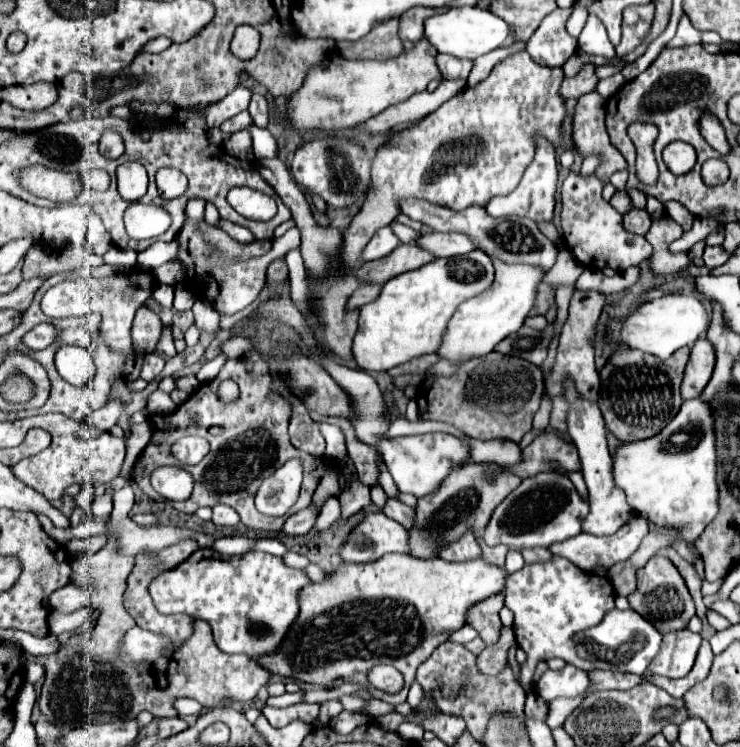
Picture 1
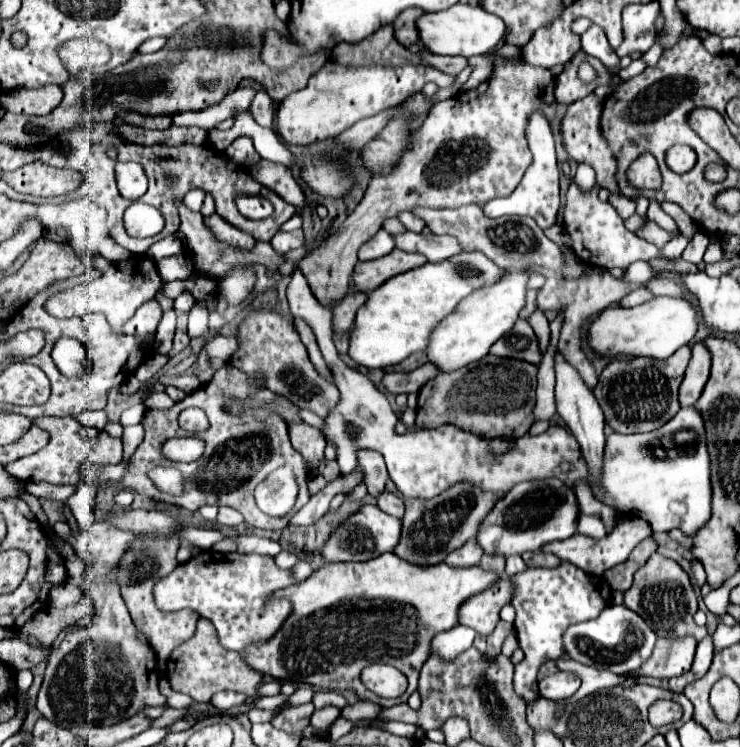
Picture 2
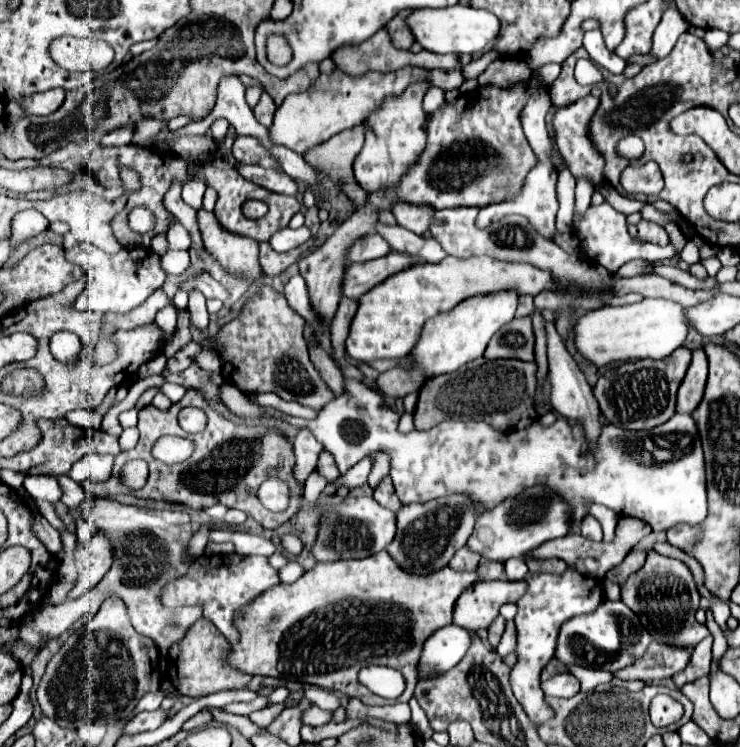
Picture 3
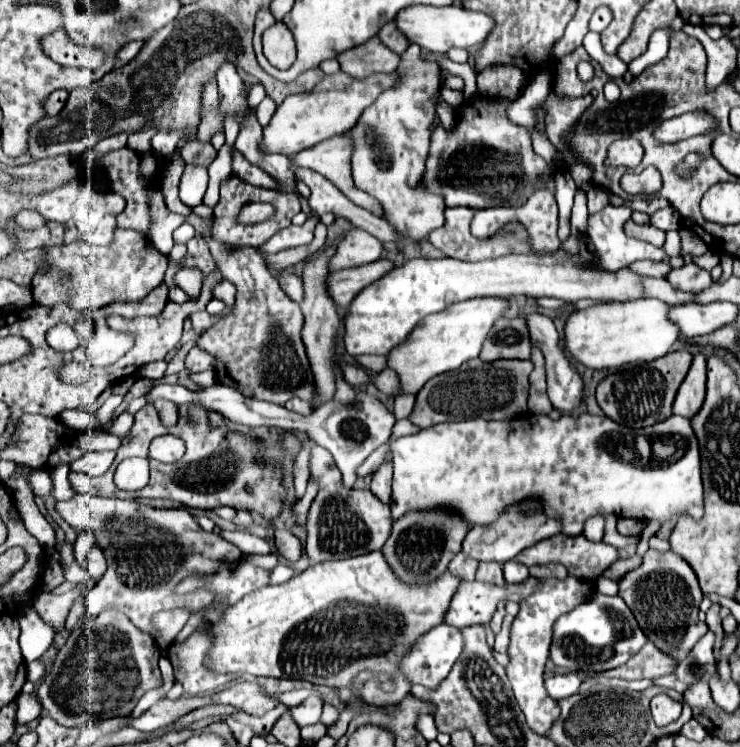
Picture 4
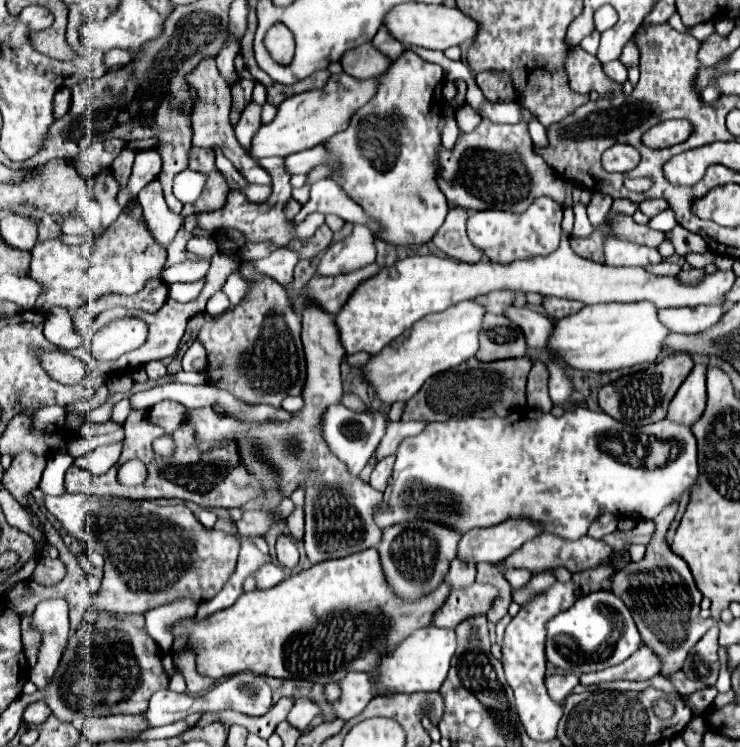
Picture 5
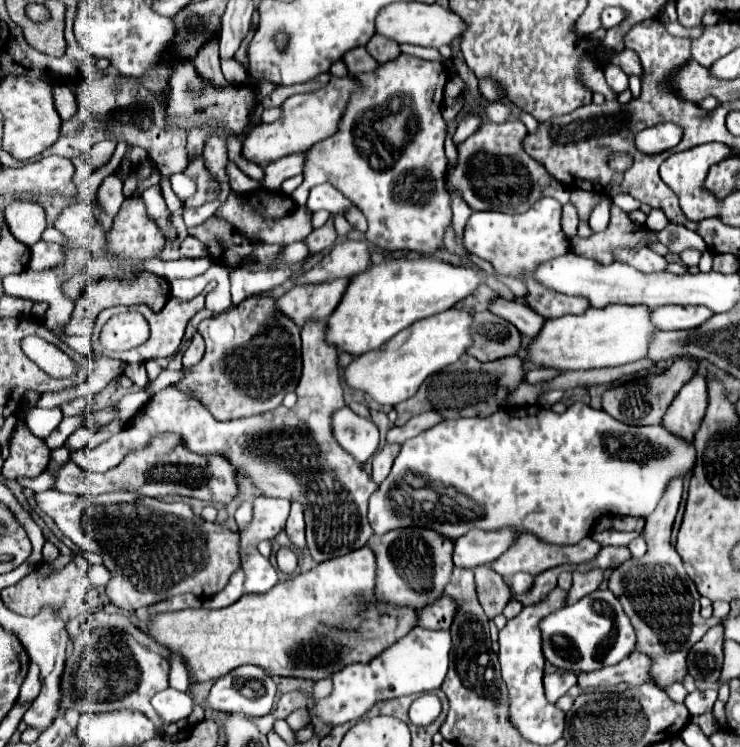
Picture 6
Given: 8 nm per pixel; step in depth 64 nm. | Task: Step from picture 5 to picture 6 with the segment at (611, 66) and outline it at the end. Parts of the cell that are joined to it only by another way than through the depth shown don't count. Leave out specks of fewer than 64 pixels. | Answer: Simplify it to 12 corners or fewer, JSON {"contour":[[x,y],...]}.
{"contour":[[620,66],[604,68],[612,92],[628,90],[628,74]]}

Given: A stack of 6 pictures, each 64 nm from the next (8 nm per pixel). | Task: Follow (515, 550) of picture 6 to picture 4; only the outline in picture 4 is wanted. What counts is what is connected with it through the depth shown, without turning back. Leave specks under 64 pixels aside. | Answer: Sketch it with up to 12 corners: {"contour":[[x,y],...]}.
{"contour":[[550,536],[514,560],[564,564],[572,576],[596,580],[618,550],[586,536]]}

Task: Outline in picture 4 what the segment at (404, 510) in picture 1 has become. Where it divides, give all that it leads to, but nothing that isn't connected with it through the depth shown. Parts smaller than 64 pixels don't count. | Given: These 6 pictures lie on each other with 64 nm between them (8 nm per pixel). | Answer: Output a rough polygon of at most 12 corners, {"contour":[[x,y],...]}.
{"contour":[[392,462],[372,474],[370,490],[390,504]]}

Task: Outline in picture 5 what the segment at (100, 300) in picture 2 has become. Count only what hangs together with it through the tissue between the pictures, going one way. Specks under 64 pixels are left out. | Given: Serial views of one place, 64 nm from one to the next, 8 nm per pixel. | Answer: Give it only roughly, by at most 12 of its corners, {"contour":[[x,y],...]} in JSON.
{"contour":[[124,206],[94,244],[44,240],[34,306],[76,312],[161,279],[166,248]]}

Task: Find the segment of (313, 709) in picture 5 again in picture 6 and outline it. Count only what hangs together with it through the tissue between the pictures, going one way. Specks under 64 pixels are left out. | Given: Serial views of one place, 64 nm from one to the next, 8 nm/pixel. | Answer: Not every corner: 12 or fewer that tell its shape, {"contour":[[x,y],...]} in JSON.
{"contour":[[296,710],[286,718],[292,730],[304,728],[308,710]]}

